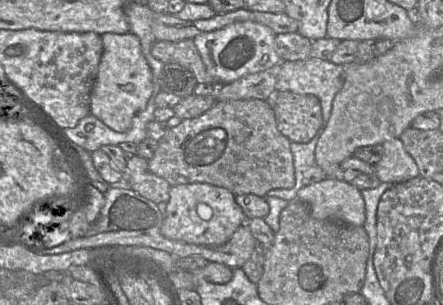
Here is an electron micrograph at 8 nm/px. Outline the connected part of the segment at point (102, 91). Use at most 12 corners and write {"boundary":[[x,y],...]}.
{"boundary":[[133,33],[101,35],[90,113],[124,132],[153,92]]}

